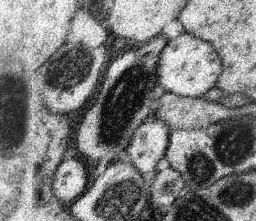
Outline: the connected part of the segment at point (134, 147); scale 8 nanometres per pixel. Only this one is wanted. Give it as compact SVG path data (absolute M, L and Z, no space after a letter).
M151 115L138 129L127 149L131 163L135 164L141 173L151 173L159 165L159 161L167 157L173 132L165 120Z

